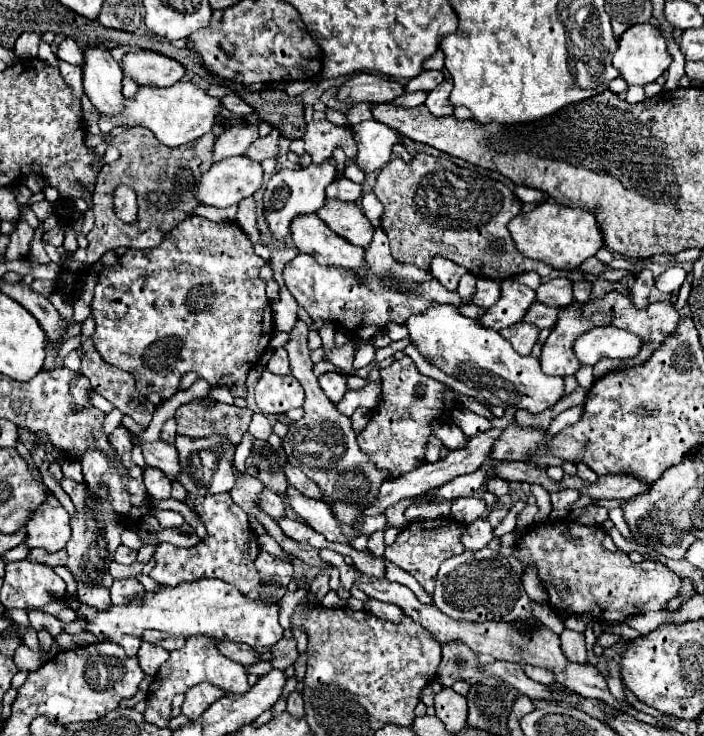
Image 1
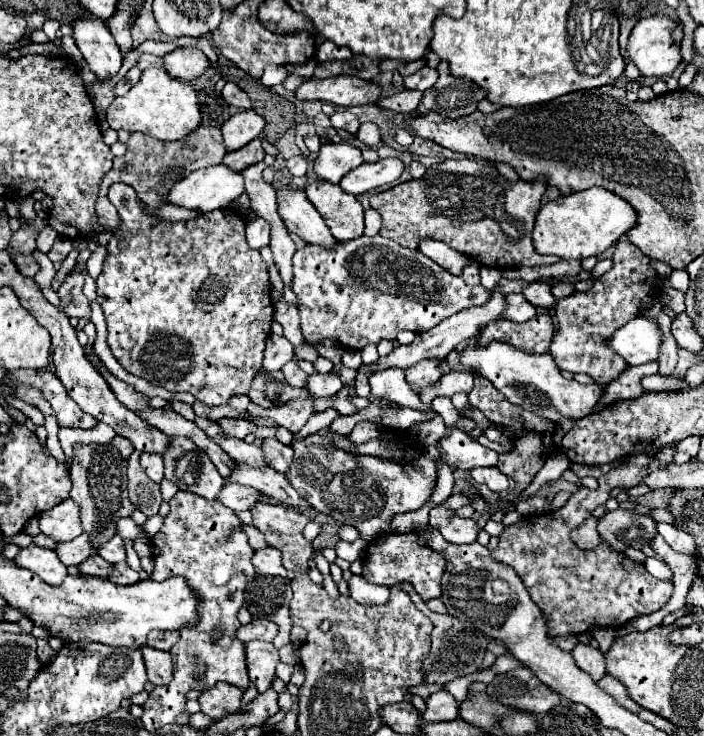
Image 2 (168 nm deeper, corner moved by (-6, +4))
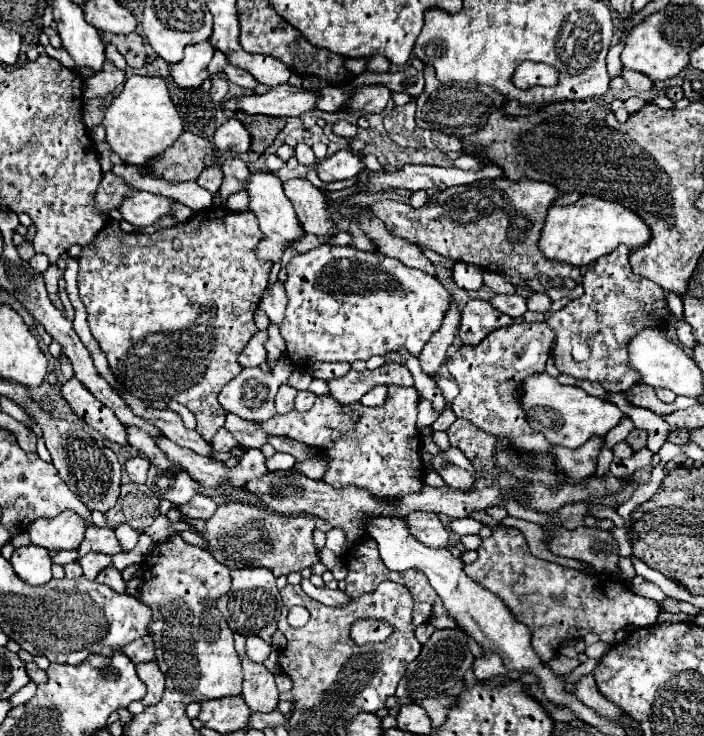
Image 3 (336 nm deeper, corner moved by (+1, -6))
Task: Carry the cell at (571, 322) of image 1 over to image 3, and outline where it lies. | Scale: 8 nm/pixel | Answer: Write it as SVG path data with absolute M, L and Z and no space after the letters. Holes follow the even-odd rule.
M620 245L592 263L582 275L584 295L546 319L556 333L554 359L558 371L574 379L600 383L606 391L628 391L632 385L642 383L640 375L628 363L628 343L638 331L658 327L664 331L668 341L678 343L676 327L670 323L666 291L660 289L660 285L632 273L628 263L630 251L630 247Z

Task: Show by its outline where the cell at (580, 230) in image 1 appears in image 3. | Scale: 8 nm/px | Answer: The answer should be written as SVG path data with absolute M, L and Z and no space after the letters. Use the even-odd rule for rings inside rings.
M582 195L572 205L550 207L538 247L546 255L546 259L572 263L580 267L580 265L592 265L602 255L612 253L618 245L628 245L632 249L642 247L650 241L650 235L652 233L648 225L624 205L604 201L592 195Z

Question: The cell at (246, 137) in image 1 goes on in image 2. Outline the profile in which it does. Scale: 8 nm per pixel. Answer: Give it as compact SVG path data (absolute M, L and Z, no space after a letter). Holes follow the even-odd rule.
M251 109L231 115L221 127L225 149L231 153L231 151L245 147L249 141L253 141L255 137L259 137L263 133L263 127L265 127L263 117L259 117Z

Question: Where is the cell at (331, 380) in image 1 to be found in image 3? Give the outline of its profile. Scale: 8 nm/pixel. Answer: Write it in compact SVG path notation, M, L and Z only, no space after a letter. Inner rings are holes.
M298 391L298 395L296 395L296 399L294 399L294 409L296 411L308 411L308 409L312 409L312 403L316 401L316 395L314 393L310 393L310 391Z

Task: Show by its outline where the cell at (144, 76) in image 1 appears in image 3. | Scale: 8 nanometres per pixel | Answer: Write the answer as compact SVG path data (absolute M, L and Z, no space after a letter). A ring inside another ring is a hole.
M202 41L196 45L188 45L184 49L184 59L176 63L176 67L170 67L174 83L186 89L200 87L208 77L208 63L214 55L216 47L210 41Z

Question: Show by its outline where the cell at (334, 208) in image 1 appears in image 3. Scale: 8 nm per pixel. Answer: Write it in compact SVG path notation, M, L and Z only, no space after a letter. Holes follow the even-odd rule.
M288 179L282 183L284 195L290 199L296 217L306 233L328 239L332 223L328 219L328 207L324 193L316 189L308 179Z

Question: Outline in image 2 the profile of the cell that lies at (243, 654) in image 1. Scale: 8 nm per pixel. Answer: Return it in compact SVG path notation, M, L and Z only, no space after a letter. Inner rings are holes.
M249 641L245 643L245 653L251 683L257 685L259 693L267 691L271 687L271 681L275 679L275 665L279 663L279 651L273 647L273 643Z

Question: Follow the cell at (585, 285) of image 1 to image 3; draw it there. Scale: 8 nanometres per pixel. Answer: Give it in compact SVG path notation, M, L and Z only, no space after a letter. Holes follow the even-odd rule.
M532 293L530 297L526 297L526 307L530 311L538 311L538 313L544 313L550 309L550 297L546 293Z

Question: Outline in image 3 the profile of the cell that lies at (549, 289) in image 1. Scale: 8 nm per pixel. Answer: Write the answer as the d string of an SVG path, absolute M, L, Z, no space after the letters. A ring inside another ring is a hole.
M512 293L512 295L492 295L488 299L488 303L492 307L496 307L498 311L510 315L510 317L522 317L526 313L526 303L524 297Z

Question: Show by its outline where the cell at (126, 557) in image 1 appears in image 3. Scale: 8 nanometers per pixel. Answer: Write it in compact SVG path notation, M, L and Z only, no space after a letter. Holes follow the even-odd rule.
M86 553L78 563L80 563L82 573L84 573L86 579L96 579L96 575L104 567L112 565L112 557L110 555L104 555L104 553Z

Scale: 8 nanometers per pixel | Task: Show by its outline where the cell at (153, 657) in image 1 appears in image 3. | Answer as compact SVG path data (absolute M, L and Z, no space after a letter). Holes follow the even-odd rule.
M154 661L136 665L136 671L140 675L140 681L144 681L144 685L148 687L148 693L142 699L142 705L144 707L156 705L162 699L162 693L164 693L164 675L162 675L162 671L156 667Z

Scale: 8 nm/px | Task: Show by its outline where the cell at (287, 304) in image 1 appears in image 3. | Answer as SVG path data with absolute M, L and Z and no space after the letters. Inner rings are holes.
M216 151L214 155L206 155L204 163L206 163L206 167L218 165L222 169L222 173L224 173L222 187L220 187L222 201L226 201L228 195L232 195L232 193L242 191L244 181L248 179L248 173L250 173L248 167L246 167L246 163L242 159L238 159L238 157L224 157L222 153Z

